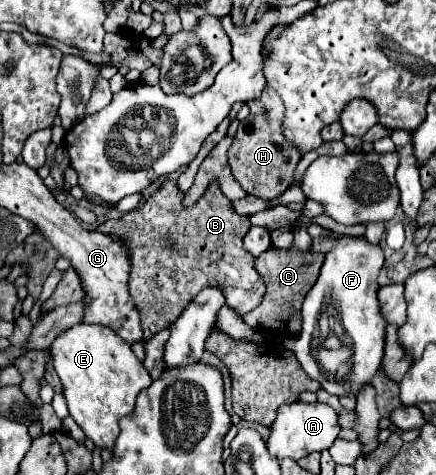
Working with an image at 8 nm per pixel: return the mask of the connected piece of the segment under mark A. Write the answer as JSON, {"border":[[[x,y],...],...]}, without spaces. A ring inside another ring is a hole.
{"border":[[[295,401],[291,405],[281,405],[275,423],[271,425],[271,435],[267,439],[269,451],[271,455],[275,455],[277,459],[301,459],[305,455],[309,455],[311,451],[323,451],[329,449],[333,445],[333,441],[339,435],[339,421],[337,421],[337,413],[331,405],[325,403],[301,403]]]}

